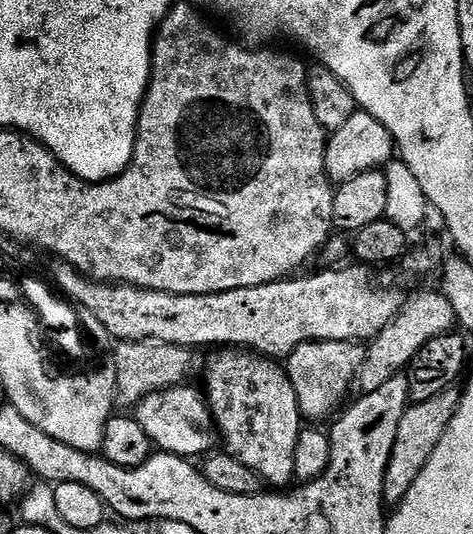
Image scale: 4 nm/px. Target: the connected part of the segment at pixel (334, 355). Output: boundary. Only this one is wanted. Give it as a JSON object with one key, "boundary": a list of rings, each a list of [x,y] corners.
{"boundary":[[[360,342],[301,343],[299,349],[292,351],[284,360],[283,366],[289,375],[291,385],[295,385],[302,416],[306,420],[325,419],[333,414],[336,416],[346,406],[350,398],[349,390],[354,390],[357,374],[364,360],[365,347]]]}

